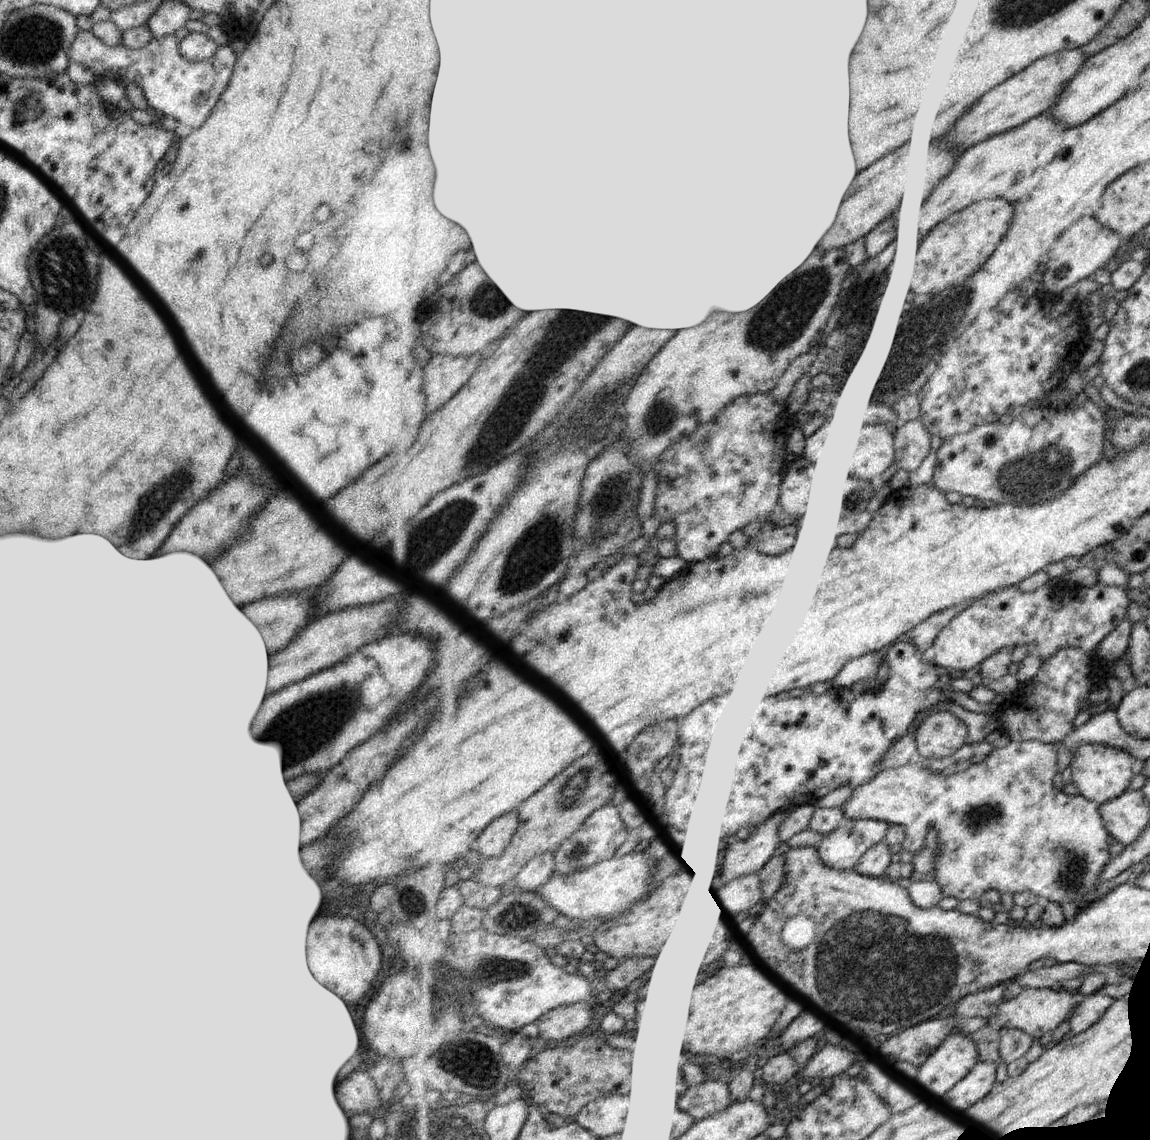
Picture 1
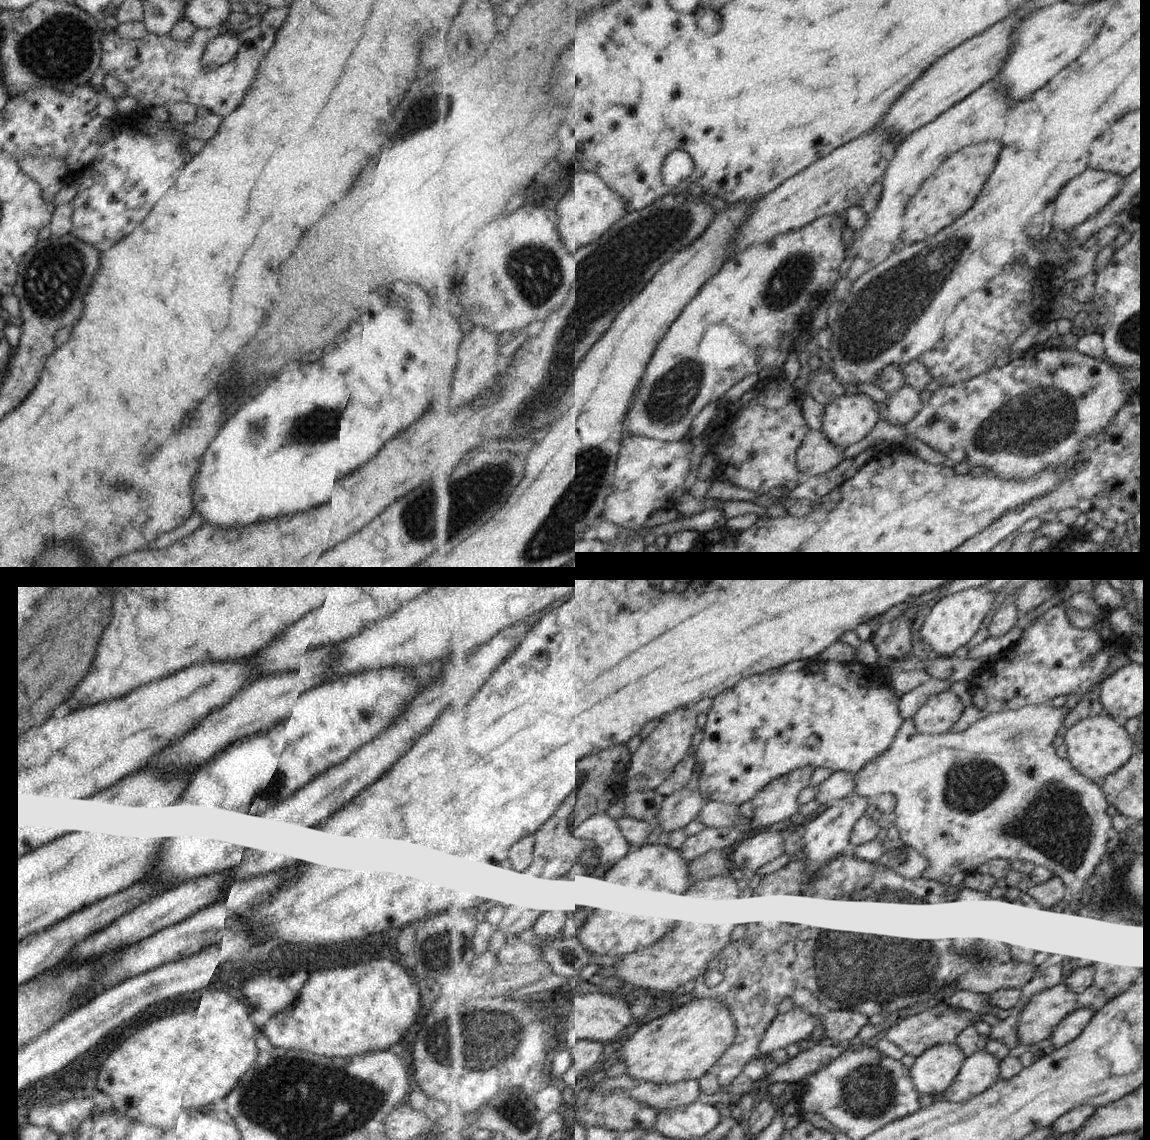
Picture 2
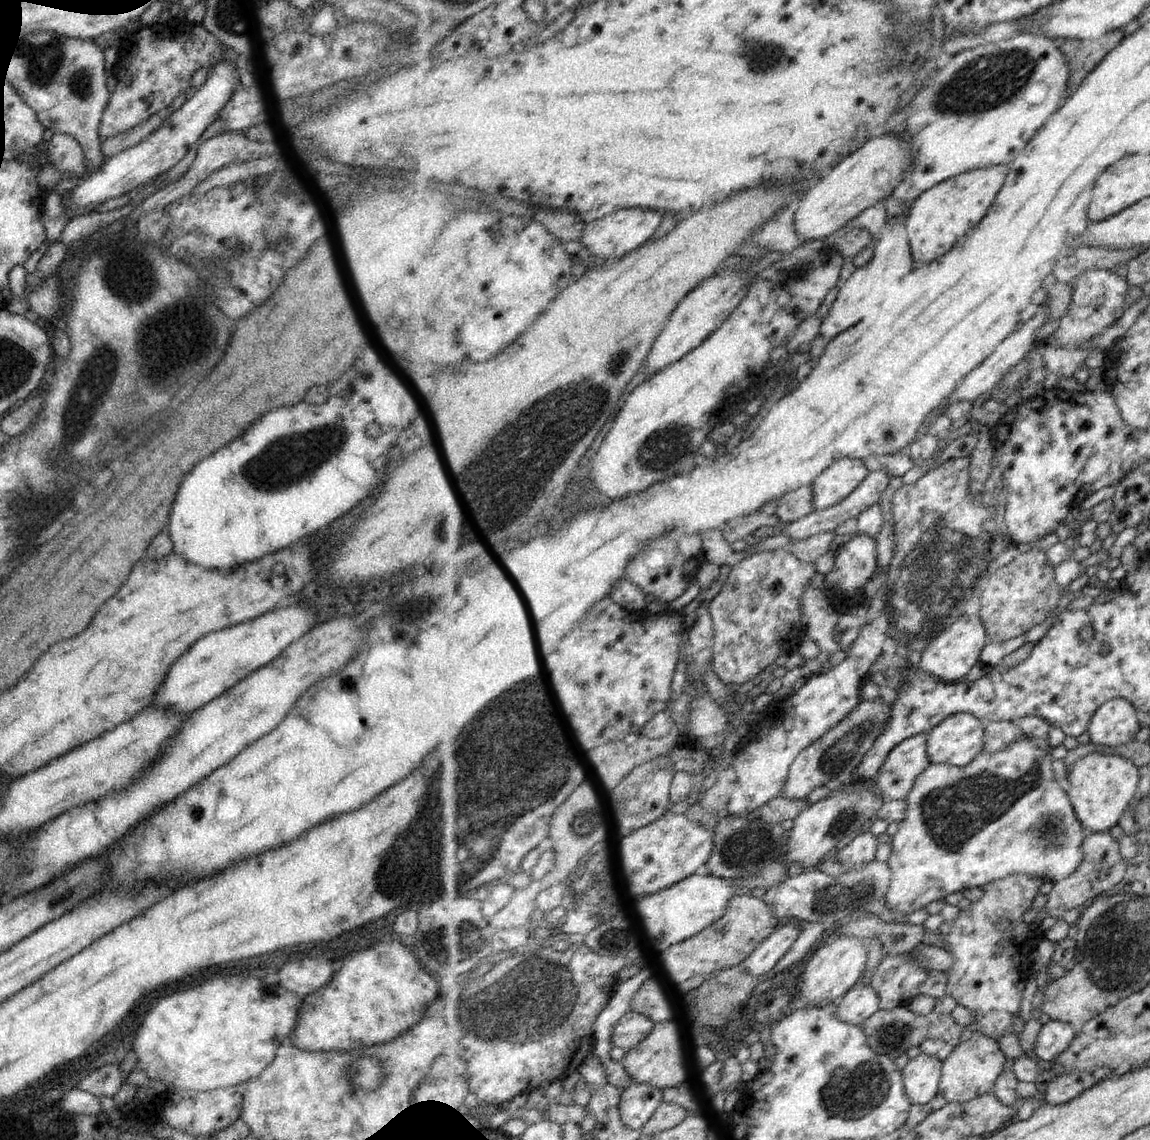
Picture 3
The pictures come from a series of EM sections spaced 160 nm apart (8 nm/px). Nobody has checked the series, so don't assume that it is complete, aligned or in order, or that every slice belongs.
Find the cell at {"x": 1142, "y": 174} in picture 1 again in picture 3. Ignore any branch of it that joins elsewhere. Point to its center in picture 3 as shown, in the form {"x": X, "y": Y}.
{"x": 1134, "y": 179}

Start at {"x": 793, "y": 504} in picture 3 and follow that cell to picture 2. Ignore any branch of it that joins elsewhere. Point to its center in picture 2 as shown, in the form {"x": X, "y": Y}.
{"x": 818, "y": 455}

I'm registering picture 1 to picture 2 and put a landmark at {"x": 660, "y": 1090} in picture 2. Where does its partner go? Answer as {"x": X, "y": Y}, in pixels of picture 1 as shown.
{"x": 696, "y": 1075}

